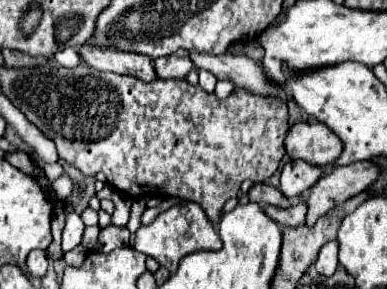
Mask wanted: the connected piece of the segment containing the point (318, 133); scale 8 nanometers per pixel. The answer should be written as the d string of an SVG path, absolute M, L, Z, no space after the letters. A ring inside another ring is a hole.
M296 123L286 135L290 159L302 159L316 167L334 165L342 153L340 137L324 123Z

